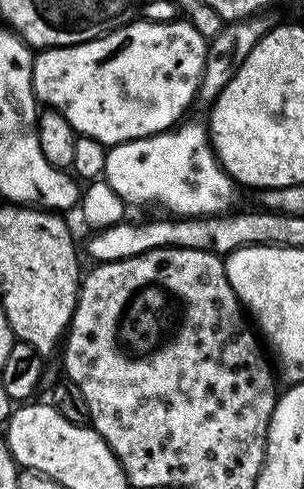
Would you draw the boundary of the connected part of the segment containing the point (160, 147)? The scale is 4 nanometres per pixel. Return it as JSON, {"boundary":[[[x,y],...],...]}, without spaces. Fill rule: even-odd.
{"boundary":[[[186,123],[157,136],[115,144],[107,151],[102,176],[127,205],[158,203],[174,218],[221,216],[234,208],[236,185],[216,158],[207,125]]]}

